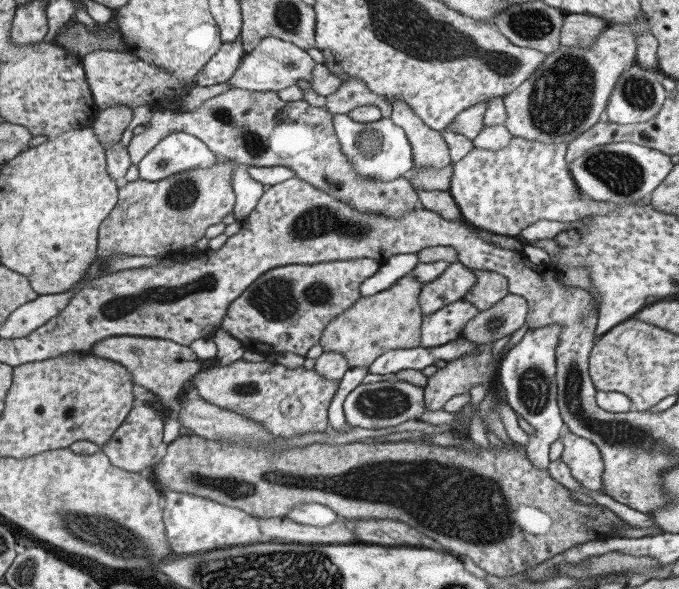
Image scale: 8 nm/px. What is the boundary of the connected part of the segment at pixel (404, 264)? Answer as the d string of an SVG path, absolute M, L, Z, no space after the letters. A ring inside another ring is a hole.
M411 253L387 257L380 263L379 268L359 285L360 296L368 297L393 286L399 278L414 269L418 263L417 255L417 253Z

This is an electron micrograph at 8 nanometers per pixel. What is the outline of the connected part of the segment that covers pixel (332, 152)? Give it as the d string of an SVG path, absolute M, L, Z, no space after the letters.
M231 88L217 96L208 98L193 110L187 111L181 108L179 113L164 109L155 110L151 119L143 124L146 126L143 132L131 137L126 151L130 164L136 165L163 137L169 133L181 131L192 134L204 142L204 145L219 160L233 161L240 167L286 166L292 170L295 178L312 184L331 195L335 200L346 202L347 206L359 212L398 218L404 216L408 210L415 210L416 207L422 208L417 193L410 185L408 176L399 177L389 182L381 182L367 176L358 176L340 149L338 138L331 125L331 118L332 114L329 114L324 108L311 106L303 99L285 102L277 96L276 91L257 92L256 90Z

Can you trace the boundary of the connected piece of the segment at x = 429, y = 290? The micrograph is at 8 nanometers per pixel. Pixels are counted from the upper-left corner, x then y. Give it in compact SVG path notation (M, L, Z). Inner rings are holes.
M459 261L448 263L447 268L435 280L423 284L418 294L420 314L429 315L459 300L473 286L475 275Z

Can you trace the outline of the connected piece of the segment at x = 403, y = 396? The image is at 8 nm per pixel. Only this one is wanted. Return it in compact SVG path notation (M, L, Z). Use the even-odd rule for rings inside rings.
M390 380L375 382L374 384L360 383L359 386L351 389L349 394L347 394L342 408L345 422L350 427L389 428L389 426L397 426L397 424L401 424L405 420L421 420L438 427L449 425L450 428L457 428L456 432L464 433L463 416L445 412L442 408L426 411L424 409L423 389L407 382Z

